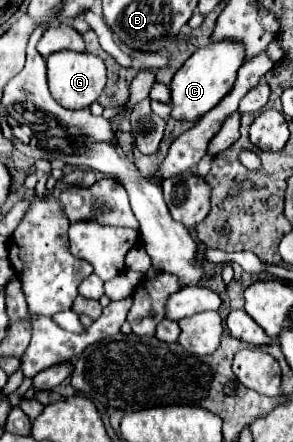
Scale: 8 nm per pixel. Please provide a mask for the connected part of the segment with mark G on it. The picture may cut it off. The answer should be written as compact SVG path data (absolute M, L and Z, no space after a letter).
M57 51L47 57L47 81L53 99L69 109L85 109L101 95L105 87L105 65L97 55L77 51Z

